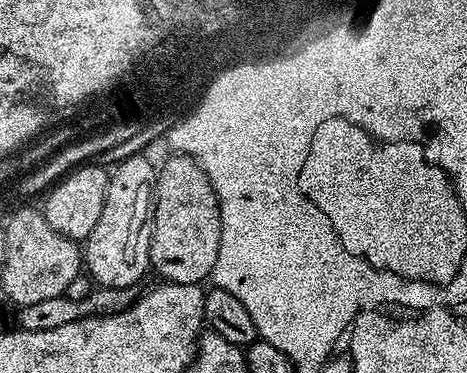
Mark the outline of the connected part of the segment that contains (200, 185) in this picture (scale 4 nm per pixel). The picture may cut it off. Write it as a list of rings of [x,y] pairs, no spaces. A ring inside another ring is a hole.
[[[173,153],[158,170],[154,187],[154,209],[152,211],[152,239],[148,260],[153,271],[161,274],[164,282],[177,282],[200,286],[211,275],[214,260],[218,260],[218,244],[220,243],[220,205],[216,199],[214,188],[202,172],[202,168],[187,154]]]

